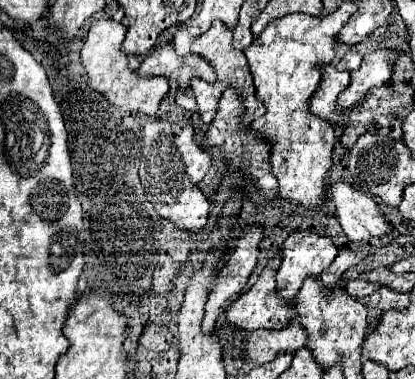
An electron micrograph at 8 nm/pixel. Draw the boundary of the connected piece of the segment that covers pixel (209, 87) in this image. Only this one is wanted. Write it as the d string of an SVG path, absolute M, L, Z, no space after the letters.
M192 78L190 80L190 88L194 90L194 96L196 96L196 102L198 102L198 110L200 110L200 116L204 120L204 124L210 124L212 118L216 116L216 110L218 110L218 102L222 98L222 90L226 88L226 84L222 82L206 82L206 80L200 80L200 78Z

